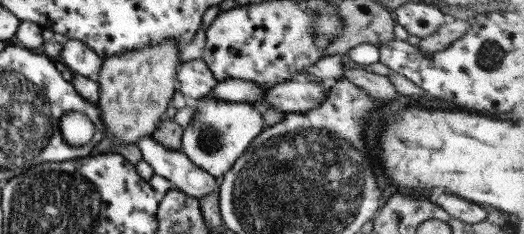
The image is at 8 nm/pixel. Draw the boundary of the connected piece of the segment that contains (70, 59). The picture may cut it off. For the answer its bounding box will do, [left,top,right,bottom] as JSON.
[59,39,103,81]

